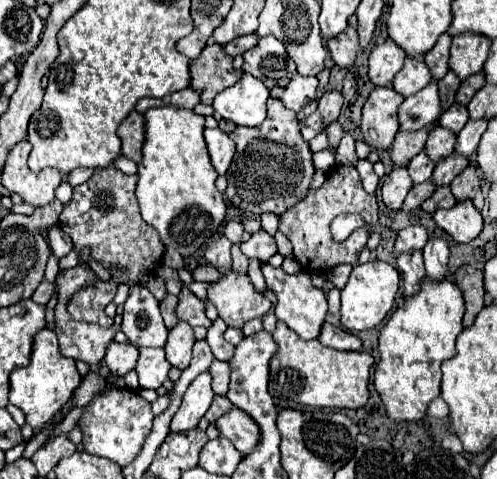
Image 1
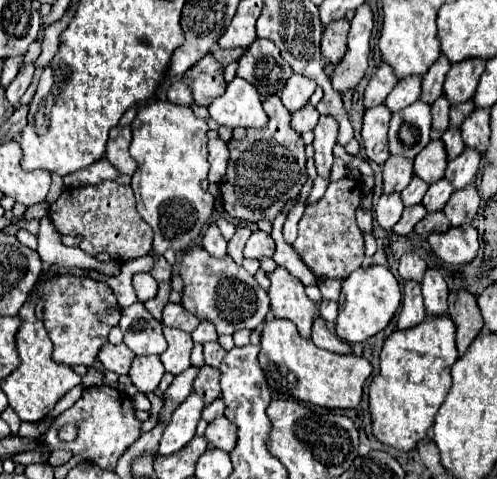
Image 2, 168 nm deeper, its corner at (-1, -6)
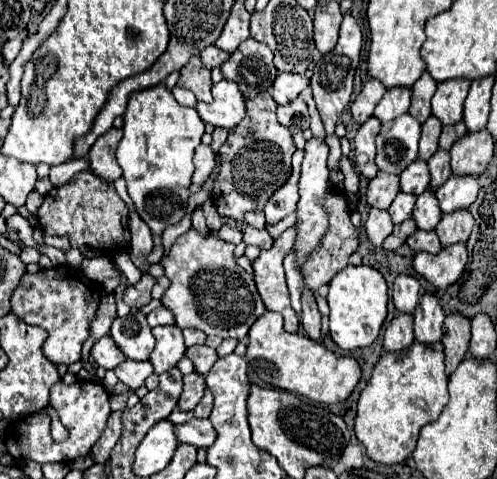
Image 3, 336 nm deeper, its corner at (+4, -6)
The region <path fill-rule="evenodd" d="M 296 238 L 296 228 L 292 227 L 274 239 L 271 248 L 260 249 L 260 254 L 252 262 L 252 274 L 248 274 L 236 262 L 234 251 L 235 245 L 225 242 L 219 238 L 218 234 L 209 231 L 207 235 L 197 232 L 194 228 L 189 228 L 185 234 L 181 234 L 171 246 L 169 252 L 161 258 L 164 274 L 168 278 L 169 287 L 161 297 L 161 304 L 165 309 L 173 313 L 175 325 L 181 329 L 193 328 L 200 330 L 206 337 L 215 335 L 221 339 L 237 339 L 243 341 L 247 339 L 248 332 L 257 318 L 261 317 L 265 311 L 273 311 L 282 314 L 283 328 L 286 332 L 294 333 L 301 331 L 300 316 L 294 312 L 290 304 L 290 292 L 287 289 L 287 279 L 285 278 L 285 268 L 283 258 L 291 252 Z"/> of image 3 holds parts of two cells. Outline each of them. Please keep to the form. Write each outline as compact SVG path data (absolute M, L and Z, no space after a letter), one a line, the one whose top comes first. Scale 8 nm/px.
M296 228L285 230L274 239L271 248L260 249L259 256L252 262L252 275L266 311L282 314L283 328L289 333L301 331L300 316L291 308L283 266L283 258L293 249L295 238Z
M189 228L173 242L173 246L161 258L159 264L163 266L164 274L171 282L160 299L161 304L173 313L175 325L181 329L200 330L206 337L215 335L221 339L237 339L237 341L247 339L251 326L261 314L264 314L266 308L257 291L254 275L248 274L237 264L234 251L235 245L225 242L218 234L209 231L207 235L203 235L194 228Z

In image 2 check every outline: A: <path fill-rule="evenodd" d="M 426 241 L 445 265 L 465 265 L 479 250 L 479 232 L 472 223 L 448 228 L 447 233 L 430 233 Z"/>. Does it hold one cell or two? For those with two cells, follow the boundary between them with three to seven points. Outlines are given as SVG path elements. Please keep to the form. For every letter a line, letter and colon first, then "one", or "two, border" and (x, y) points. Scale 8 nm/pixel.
A: one

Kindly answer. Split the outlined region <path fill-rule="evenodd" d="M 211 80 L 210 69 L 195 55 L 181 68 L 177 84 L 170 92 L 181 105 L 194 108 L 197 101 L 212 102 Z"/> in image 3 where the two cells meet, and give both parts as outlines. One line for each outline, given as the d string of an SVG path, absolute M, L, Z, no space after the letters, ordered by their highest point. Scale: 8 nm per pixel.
M195 55L181 68L176 85L191 90L197 97L197 101L210 103L212 102L211 88L213 86L211 80L210 69L203 64L199 55Z
M175 85L170 92L173 93L173 97L176 98L181 105L194 108L197 104L197 97L195 97L195 94L193 94L191 90L187 90L187 88L181 88L181 86Z

